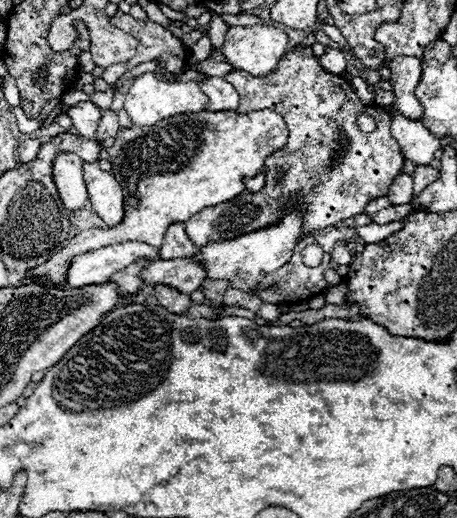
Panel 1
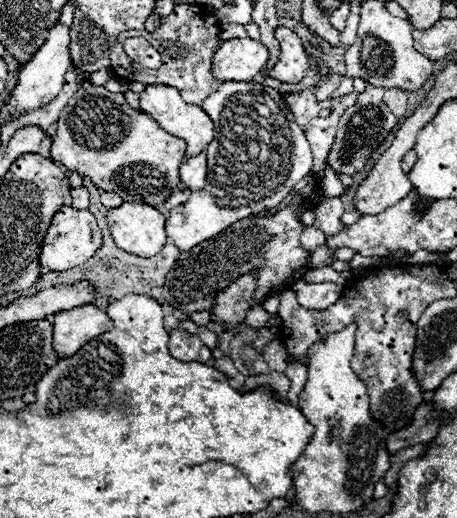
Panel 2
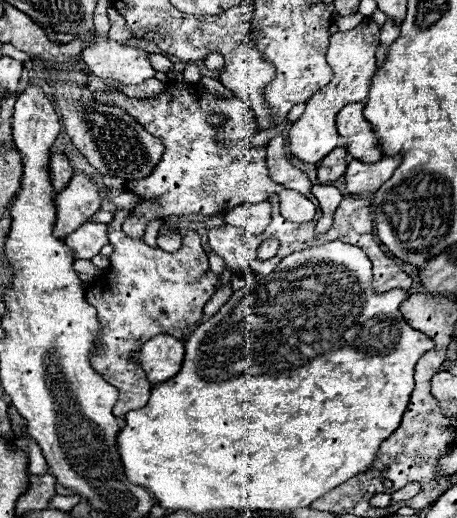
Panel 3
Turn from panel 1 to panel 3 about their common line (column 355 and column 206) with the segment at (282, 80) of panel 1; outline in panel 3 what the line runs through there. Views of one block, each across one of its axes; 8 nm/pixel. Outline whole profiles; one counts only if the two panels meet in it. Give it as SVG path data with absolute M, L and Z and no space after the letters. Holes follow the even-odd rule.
M166 82L166 90L154 98L138 100L116 92L98 92L96 102L128 112L144 126L144 130L160 138L166 146L152 174L126 182L126 190L142 200L132 208L132 214L122 224L122 230L130 238L142 238L146 224L156 218L168 220L170 216L222 216L244 202L264 202L282 190L282 186L272 182L268 176L266 146L252 146L250 142L258 132L256 116L238 96L218 98L198 88L180 90L176 84ZM210 112L226 112L228 122L220 128L210 126ZM218 138L224 138L226 146L218 146Z

